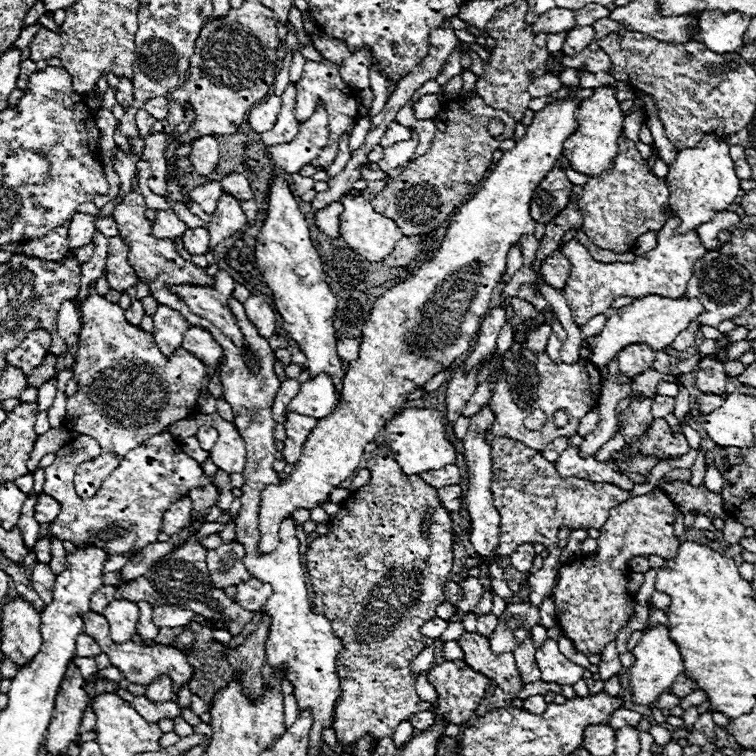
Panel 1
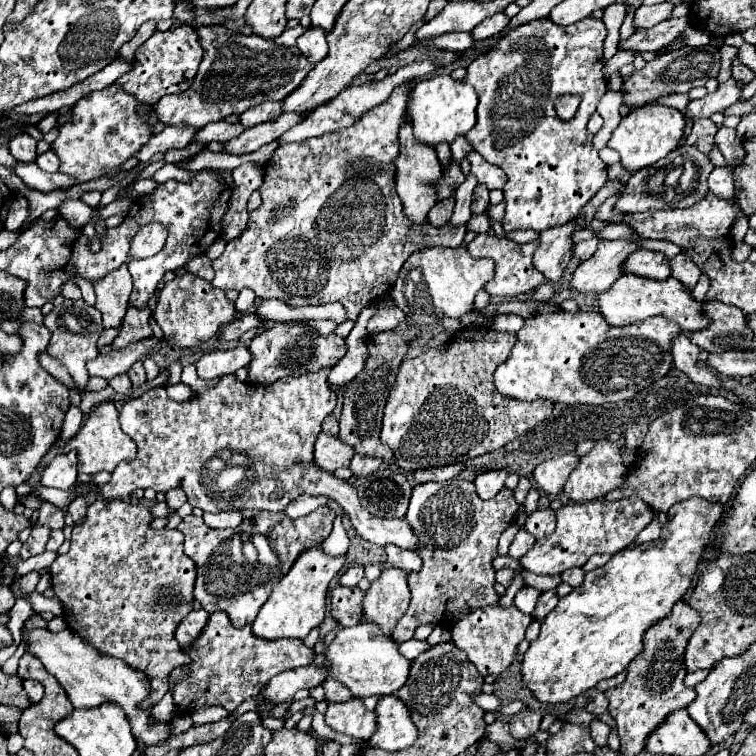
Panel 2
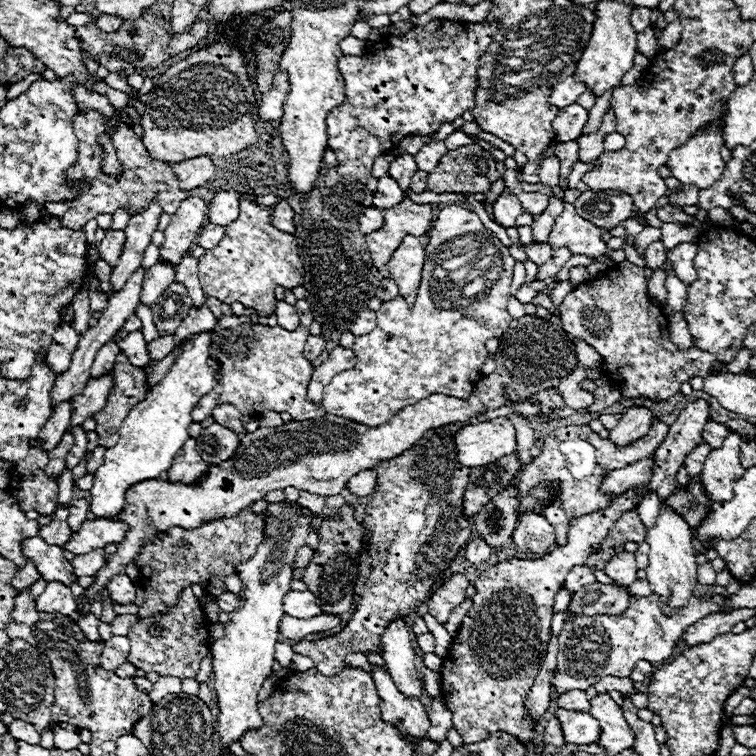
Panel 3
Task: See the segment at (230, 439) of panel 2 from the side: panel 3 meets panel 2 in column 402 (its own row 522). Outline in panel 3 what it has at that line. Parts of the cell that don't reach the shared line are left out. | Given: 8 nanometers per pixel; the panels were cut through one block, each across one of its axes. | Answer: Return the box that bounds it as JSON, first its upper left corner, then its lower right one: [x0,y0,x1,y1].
[512,514,554,554]

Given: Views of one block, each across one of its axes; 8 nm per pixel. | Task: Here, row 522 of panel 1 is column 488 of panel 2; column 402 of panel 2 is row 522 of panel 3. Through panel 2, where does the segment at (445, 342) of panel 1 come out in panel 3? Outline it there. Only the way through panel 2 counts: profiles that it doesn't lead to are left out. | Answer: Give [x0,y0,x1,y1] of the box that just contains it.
[210,500,314,754]

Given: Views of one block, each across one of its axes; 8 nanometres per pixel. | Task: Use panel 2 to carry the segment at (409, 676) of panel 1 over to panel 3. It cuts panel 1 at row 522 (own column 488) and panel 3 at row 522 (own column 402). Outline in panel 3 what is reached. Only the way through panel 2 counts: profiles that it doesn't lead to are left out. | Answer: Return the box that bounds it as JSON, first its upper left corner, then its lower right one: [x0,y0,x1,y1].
[294,424,472,676]

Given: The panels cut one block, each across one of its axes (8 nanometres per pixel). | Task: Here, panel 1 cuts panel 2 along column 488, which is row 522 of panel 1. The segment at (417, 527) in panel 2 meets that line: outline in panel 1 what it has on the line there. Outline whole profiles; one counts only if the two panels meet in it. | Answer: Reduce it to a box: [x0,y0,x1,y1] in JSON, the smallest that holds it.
[488,438,628,608]

